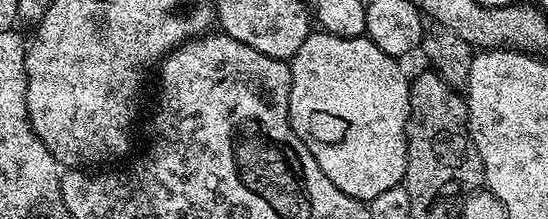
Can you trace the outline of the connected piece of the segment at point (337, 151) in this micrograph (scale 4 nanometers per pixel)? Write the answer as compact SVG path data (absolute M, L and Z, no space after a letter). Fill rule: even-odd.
M314 30L293 54L289 120L303 145L315 157L319 169L343 193L368 201L392 187L402 186L407 169L405 126L409 120L409 84L396 58L379 49L367 37L335 37Z

